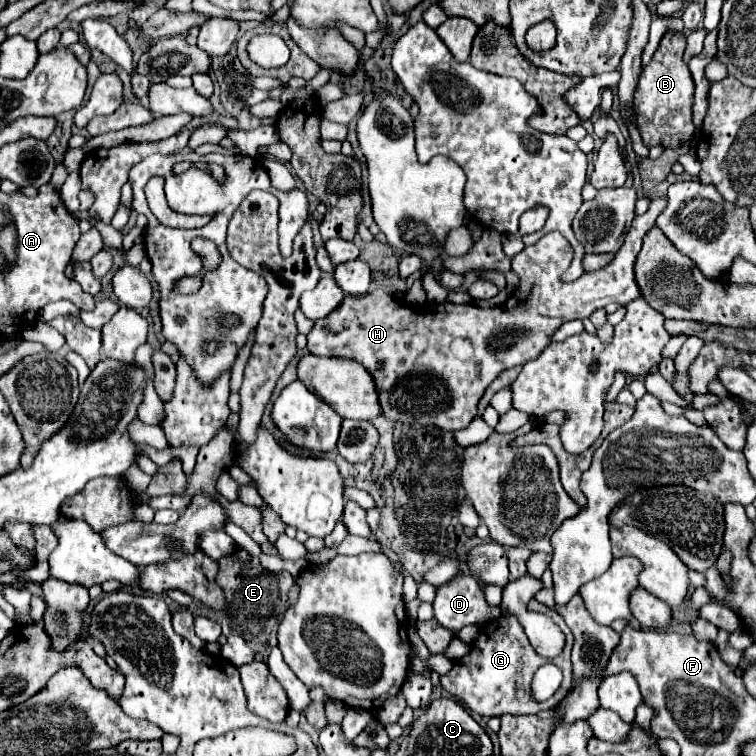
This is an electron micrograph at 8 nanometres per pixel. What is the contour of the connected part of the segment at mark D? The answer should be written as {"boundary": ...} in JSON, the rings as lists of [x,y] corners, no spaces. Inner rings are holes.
{"boundary":[[[456,575],[436,589],[432,601],[434,617],[458,633],[464,625],[482,623],[484,617],[500,615],[500,607],[490,607],[484,599],[480,581],[474,575]]]}

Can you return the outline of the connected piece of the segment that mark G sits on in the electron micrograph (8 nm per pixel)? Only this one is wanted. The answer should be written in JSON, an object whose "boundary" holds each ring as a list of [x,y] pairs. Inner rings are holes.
{"boundary":[[[536,599],[528,603],[528,609],[530,611],[538,611],[538,613],[544,613],[548,615],[560,629],[562,633],[566,635],[566,647],[564,651],[554,657],[554,659],[544,659],[540,657],[526,633],[524,633],[524,627],[518,623],[518,619],[514,615],[502,615],[494,621],[488,621],[484,625],[480,625],[480,631],[478,637],[472,641],[470,645],[470,651],[456,659],[452,669],[440,677],[440,685],[460,703],[464,703],[470,711],[478,713],[480,717],[502,717],[502,715],[530,715],[530,713],[540,713],[542,709],[550,709],[554,705],[558,705],[558,701],[562,701],[562,697],[568,693],[570,689],[570,681],[572,681],[572,661],[570,661],[570,651],[572,651],[572,643],[574,643],[574,635],[572,631],[568,629],[568,625],[564,623],[564,617],[558,615],[556,611],[548,609],[546,605],[538,603]],[[544,663],[554,663],[556,667],[562,669],[564,673],[564,681],[560,685],[560,689],[546,701],[536,701],[532,697],[532,677],[534,673],[538,671],[538,667],[542,667]]]}

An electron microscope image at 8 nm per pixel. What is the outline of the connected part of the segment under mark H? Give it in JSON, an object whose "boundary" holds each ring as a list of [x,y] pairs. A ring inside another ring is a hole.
{"boundary":[[[666,197],[650,201],[648,211],[634,219],[614,261],[598,269],[598,273],[584,273],[578,281],[562,283],[560,279],[571,264],[573,249],[558,231],[552,231],[536,245],[524,247],[512,259],[512,271],[520,277],[520,289],[512,293],[502,309],[484,309],[474,303],[408,307],[398,303],[388,291],[374,289],[360,297],[348,295],[330,317],[318,319],[308,333],[308,351],[320,357],[346,357],[364,365],[378,385],[386,419],[432,425],[440,431],[460,431],[476,417],[478,401],[486,387],[504,369],[524,365],[532,357],[538,357],[562,321],[586,319],[598,307],[606,307],[608,303],[626,305],[640,297],[640,289],[634,281],[634,261],[642,247],[642,237],[654,227],[666,203]],[[456,337],[472,343],[470,359],[462,361],[454,355],[452,341]],[[412,379],[414,393],[398,393],[398,397],[394,397],[396,391],[412,383]]]}

